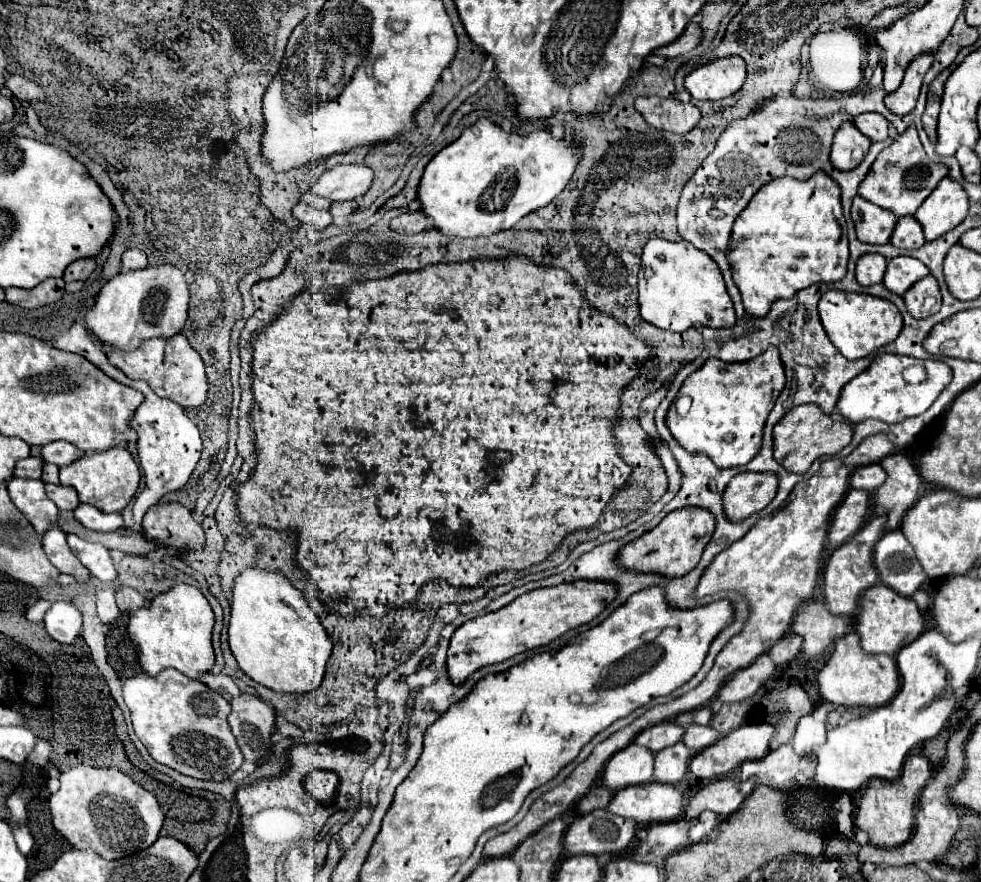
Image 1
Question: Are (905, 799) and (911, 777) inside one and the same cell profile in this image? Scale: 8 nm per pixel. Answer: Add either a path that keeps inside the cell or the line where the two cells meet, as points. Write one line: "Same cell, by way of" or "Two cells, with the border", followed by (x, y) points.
Same cell, by way of (912, 788)

